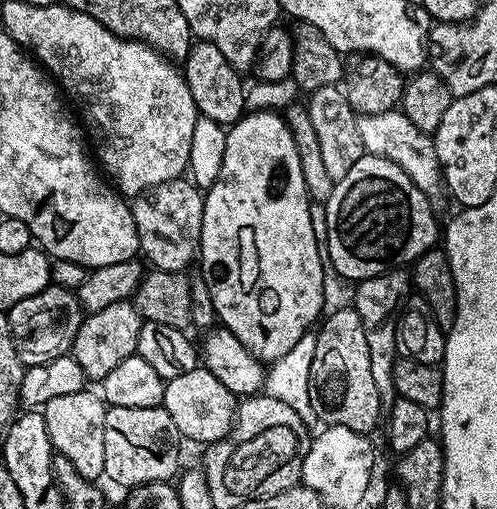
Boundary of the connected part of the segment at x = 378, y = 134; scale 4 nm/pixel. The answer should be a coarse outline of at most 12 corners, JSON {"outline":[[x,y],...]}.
{"outline":[[398,109],[358,118],[362,148],[444,193],[434,138]]}

